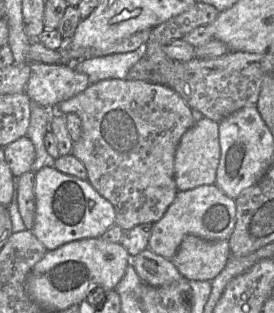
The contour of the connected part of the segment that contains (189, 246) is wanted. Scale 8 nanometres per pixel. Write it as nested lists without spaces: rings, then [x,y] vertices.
[[[186,235],[171,259],[182,277],[195,281],[212,281],[231,256],[229,240],[207,240]]]

